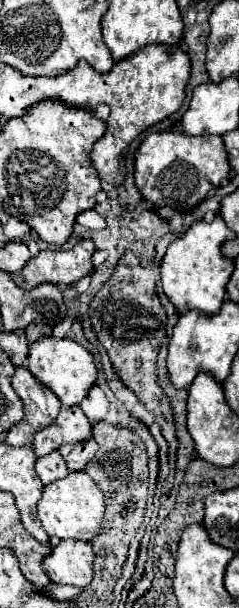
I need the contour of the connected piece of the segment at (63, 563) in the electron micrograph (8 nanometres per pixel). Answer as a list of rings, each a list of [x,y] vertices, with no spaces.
[[[61,540],[51,556],[43,560],[43,570],[51,582],[85,588],[93,580],[93,546],[79,540]]]

